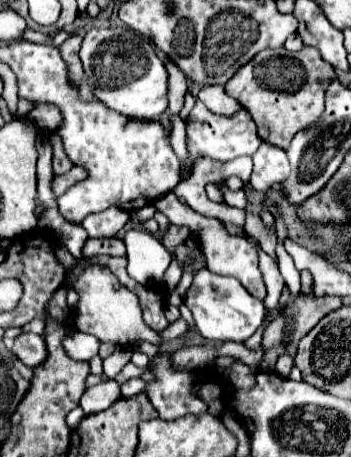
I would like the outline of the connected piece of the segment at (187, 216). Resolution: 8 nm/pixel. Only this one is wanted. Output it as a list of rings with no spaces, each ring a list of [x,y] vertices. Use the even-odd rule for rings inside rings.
[[[172,192],[164,194],[164,198],[156,198],[154,206],[166,214],[170,218],[172,224],[178,224],[178,226],[188,226],[200,240],[200,246],[206,254],[206,260],[208,260],[208,270],[216,272],[216,274],[222,274],[222,276],[232,276],[236,280],[240,280],[240,284],[256,298],[264,300],[266,296],[266,286],[264,286],[264,280],[262,280],[262,272],[258,268],[258,252],[256,248],[242,236],[230,236],[226,232],[226,228],[222,226],[220,220],[216,218],[206,218],[198,212],[194,212],[190,206],[182,204]]]

